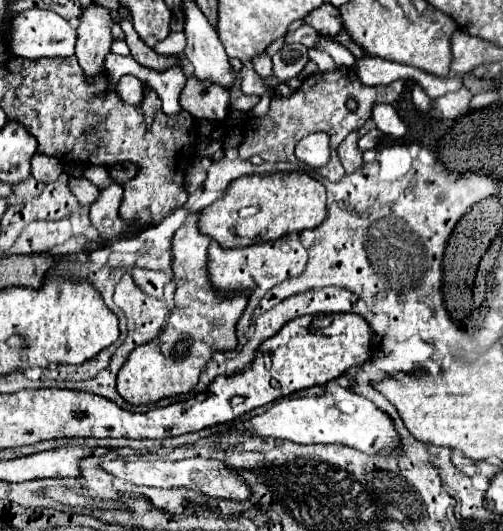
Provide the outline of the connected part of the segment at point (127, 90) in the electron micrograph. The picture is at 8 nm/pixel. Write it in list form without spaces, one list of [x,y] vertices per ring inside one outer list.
[[[132,74],[122,76],[116,90],[118,90],[120,98],[122,98],[124,102],[128,102],[128,104],[134,104],[134,106],[136,106],[136,104],[140,104],[140,100],[142,100],[142,82],[140,82],[136,76],[132,76]]]

